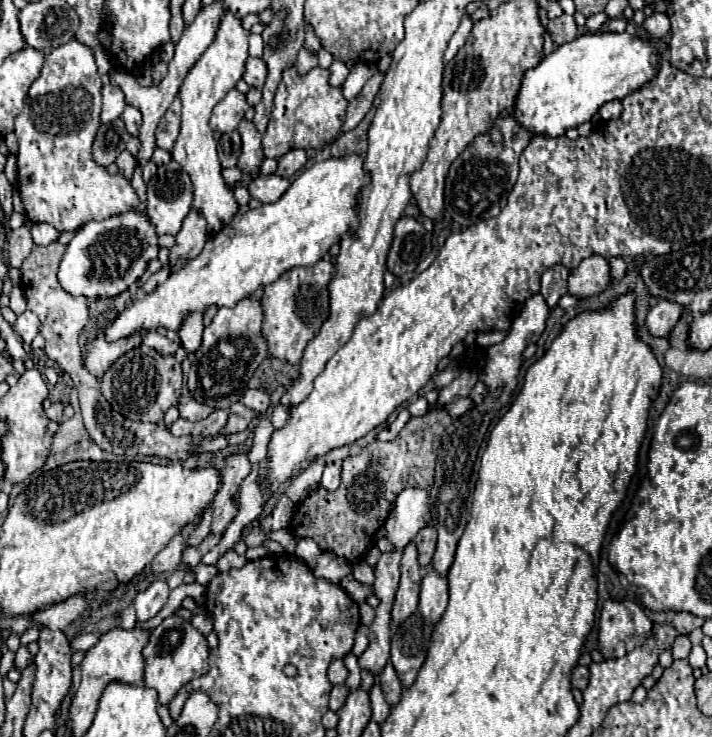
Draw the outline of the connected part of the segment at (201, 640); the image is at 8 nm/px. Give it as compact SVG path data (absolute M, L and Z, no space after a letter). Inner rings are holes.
M172 614L158 628L154 628L150 632L150 640L148 640L146 648L142 650L142 658L144 658L144 686L154 688L158 692L158 702L162 706L168 706L168 702L176 696L176 692L184 684L188 684L188 682L192 682L192 680L196 680L196 678L200 678L200 676L204 676L208 672L208 668L210 668L208 666L208 654L210 654L210 650L206 646L206 638L188 620L182 620L180 616Z

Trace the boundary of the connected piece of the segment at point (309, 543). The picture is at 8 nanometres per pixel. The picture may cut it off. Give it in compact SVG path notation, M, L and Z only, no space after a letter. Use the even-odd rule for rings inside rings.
M302 538L294 550L294 556L296 558L302 558L310 568L314 568L314 562L316 562L316 554L320 552L318 544L312 540L312 538Z

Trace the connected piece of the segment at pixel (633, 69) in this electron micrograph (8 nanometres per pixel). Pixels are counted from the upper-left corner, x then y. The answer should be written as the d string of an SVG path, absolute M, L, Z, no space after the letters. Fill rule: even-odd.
M626 32L582 34L554 48L534 68L524 72L512 116L534 136L562 136L564 130L588 122L602 104L622 100L626 94L638 90L642 82L650 82L658 62L660 56L656 48L644 38Z

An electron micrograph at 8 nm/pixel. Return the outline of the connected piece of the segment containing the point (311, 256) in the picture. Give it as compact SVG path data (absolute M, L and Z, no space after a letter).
M358 154L316 162L290 184L278 202L260 204L244 214L238 212L216 236L212 234L206 240L204 250L196 258L190 258L164 284L124 308L102 330L104 338L116 342L136 332L156 328L178 332L184 318L192 312L206 312L212 304L232 308L260 286L276 282L286 270L314 266L342 234L358 226L356 196L370 180L362 164L364 158Z

